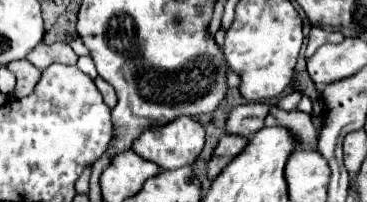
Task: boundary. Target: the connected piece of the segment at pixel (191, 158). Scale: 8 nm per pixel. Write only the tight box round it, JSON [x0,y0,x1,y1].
[133,116,205,170]

